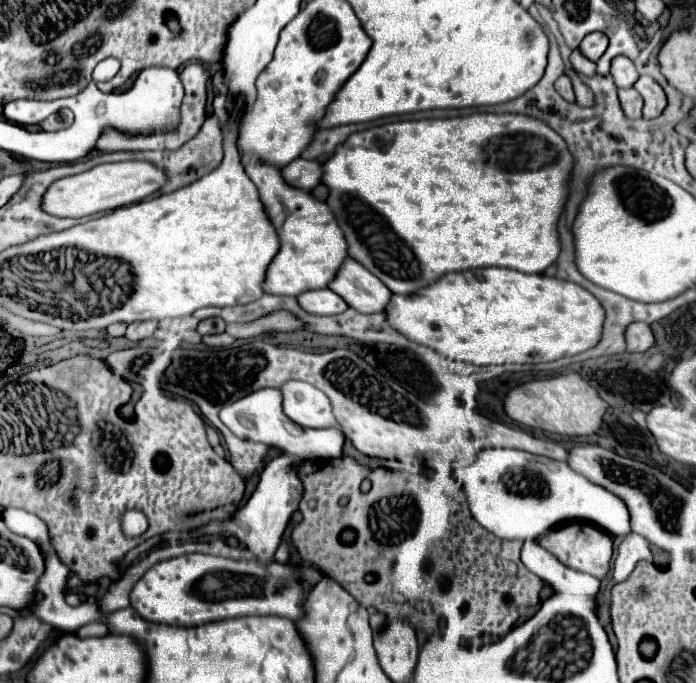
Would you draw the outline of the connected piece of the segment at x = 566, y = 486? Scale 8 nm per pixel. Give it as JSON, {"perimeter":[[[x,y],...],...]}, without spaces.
{"perimeter":[[[491,448],[477,454],[477,460],[463,470],[461,480],[473,518],[503,540],[539,540],[547,530],[571,520],[589,520],[613,536],[631,532],[623,500],[571,470],[567,462],[523,450]]]}

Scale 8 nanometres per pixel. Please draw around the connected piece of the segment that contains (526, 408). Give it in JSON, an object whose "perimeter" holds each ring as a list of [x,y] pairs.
{"perimeter":[[[577,372],[521,384],[513,388],[505,398],[505,412],[517,424],[563,436],[589,436],[579,432],[597,432],[603,424],[603,414],[607,412],[607,408],[609,404]]]}

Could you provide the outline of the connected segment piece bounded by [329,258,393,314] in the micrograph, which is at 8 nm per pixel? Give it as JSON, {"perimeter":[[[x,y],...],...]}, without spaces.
{"perimeter":[[[347,258],[339,268],[335,280],[329,284],[333,292],[339,292],[347,304],[363,314],[385,312],[393,292],[375,278],[367,268],[363,268],[353,258]]]}

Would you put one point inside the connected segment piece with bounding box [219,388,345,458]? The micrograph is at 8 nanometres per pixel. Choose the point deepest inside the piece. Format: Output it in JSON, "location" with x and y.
{"location":[259,417]}

